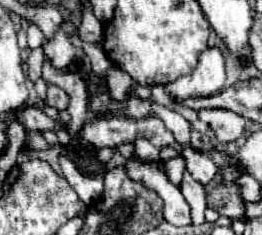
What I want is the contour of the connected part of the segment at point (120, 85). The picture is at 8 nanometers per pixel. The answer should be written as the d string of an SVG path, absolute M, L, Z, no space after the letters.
M112 67L110 71L106 71L106 77L108 77L108 87L114 99L124 99L130 93L130 87L136 85L136 81L128 73L120 71L118 67Z

